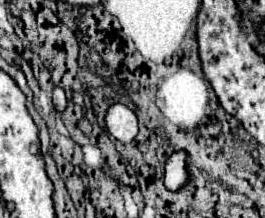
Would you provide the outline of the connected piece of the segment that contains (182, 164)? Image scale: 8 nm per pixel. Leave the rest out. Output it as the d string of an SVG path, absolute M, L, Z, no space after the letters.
M174 151L164 165L164 187L168 191L180 191L190 181L188 171L188 153L186 151Z

